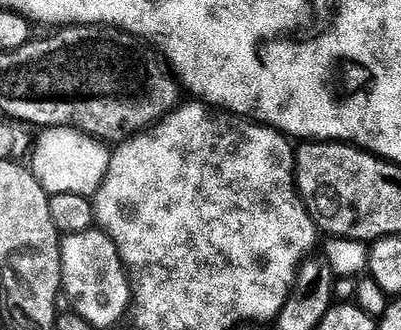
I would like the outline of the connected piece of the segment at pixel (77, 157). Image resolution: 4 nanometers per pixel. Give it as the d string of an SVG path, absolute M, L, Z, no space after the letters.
M46 126L33 155L29 168L45 193L51 197L58 195L73 195L92 198L96 196L99 187L105 181L110 169L112 152L106 142L87 139L87 135L77 128Z

